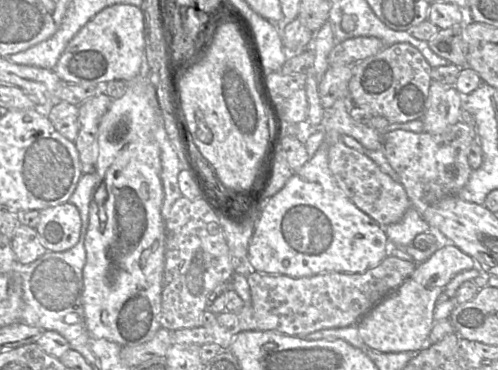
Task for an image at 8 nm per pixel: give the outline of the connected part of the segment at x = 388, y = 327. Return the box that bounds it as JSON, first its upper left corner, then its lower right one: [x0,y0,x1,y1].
[358,245,476,353]

